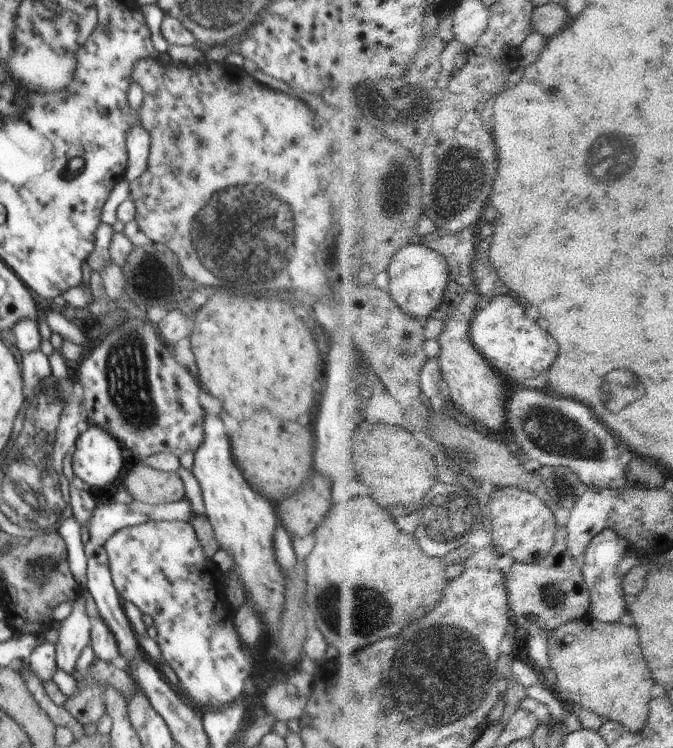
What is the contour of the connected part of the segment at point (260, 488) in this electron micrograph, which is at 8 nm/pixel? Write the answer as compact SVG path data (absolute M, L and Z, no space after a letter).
M262 410L262 412L256 412L252 418L248 418L246 422L242 422L240 430L230 438L233 457L244 478L256 488L256 492L275 504L287 496L292 496L313 475L313 472L310 474L310 468L313 468L312 450L314 450L314 444L310 444L310 440L306 438L306 430L308 428L298 422L280 420L280 418L270 416L270 412Z

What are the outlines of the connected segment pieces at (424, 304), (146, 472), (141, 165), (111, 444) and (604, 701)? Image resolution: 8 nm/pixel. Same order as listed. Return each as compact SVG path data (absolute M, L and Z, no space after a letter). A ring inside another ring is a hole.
M410 243L394 258L384 283L400 308L419 321L432 318L443 307L451 283L451 264L442 252L422 243Z
M137 465L124 478L124 486L134 501L147 505L174 503L184 495L184 482L174 471L160 471L148 465Z
M134 126L126 135L127 169L124 179L136 180L144 172L150 148L150 134L142 126Z
M90 424L75 445L72 468L80 483L99 490L118 478L124 463L122 445L110 432Z
M594 616L578 618L561 625L549 638L549 658L553 666L552 688L568 707L587 709L609 720L621 722L632 732L642 732L651 719L652 688L657 680L653 676L645 655L640 630L620 622L606 623Z

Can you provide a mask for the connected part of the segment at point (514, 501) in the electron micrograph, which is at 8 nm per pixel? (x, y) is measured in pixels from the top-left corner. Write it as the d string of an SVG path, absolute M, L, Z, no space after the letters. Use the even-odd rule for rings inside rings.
M505 486L498 488L487 507L492 518L493 538L498 555L510 555L516 562L540 562L550 556L556 546L558 522L551 506L542 497L527 490Z

